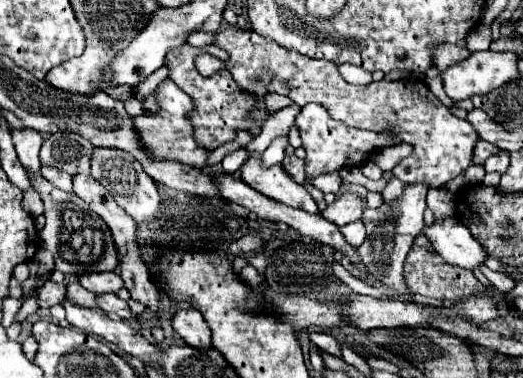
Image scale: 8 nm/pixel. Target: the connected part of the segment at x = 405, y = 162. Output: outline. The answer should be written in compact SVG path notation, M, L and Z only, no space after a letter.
M225 26L223 30L217 32L215 36L215 44L225 48L229 52L229 60L227 60L227 70L233 74L235 82L245 88L251 94L261 94L265 96L267 92L277 92L277 94L285 94L289 96L297 106L305 106L309 102L321 104L329 116L333 116L333 120L341 120L345 124L349 124L351 128L361 128L361 130L371 130L371 132L391 132L393 134L393 146L395 144L409 144L413 148L413 152L403 158L391 172L405 184L413 184L413 182L429 182L431 188L441 188L447 180L457 178L465 168L471 166L471 158L473 158L473 148L479 140L477 132L473 130L473 126L467 120L461 120L457 116L453 116L449 112L449 108L433 96L433 92L429 90L429 86L417 78L399 78L399 80L381 80L381 82L371 82L367 86L353 86L349 82L345 82L339 74L339 68L327 60L313 60L307 58L303 54L299 54L297 50L289 50L279 46L275 40L269 40L265 36L259 36L253 30L241 30L239 26Z

